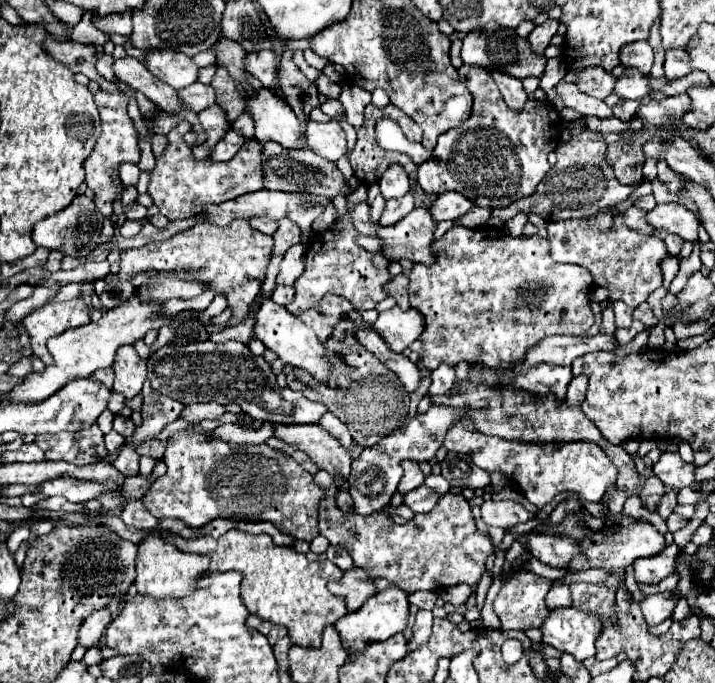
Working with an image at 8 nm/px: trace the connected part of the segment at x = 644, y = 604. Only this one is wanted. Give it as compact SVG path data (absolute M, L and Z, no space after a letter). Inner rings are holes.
M660 592L654 596L646 596L642 602L638 602L648 626L658 626L672 616L672 610L676 606L676 600L672 596L672 592Z

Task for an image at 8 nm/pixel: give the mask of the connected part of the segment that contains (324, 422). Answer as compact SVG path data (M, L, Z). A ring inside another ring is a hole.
M326 412L322 418L320 418L320 422L318 422L328 434L332 434L334 438L338 438L340 442L342 442L342 446L344 448L350 448L352 446L352 436L350 436L350 430L346 428L346 424L342 424L334 414L330 414L330 412Z

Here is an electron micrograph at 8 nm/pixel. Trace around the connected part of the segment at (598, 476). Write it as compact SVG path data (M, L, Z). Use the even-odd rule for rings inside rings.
M470 420L456 422L448 430L444 448L470 456L472 464L490 474L500 470L508 482L512 482L514 488L518 488L538 508L544 508L562 492L574 492L586 502L600 502L606 490L612 488L618 478L616 466L606 458L600 446L592 442L508 442L474 430L474 422Z

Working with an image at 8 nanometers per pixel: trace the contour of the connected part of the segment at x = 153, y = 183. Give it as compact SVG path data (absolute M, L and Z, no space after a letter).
M182 120L176 128L172 128L166 138L166 150L156 158L154 174L148 184L148 196L158 206L160 214L168 220L192 218L208 204L222 204L226 200L238 198L248 192L262 190L262 164L260 164L260 144L256 140L248 142L230 162L212 162L212 160L196 160L192 148L184 142L184 134L190 132L190 122Z

